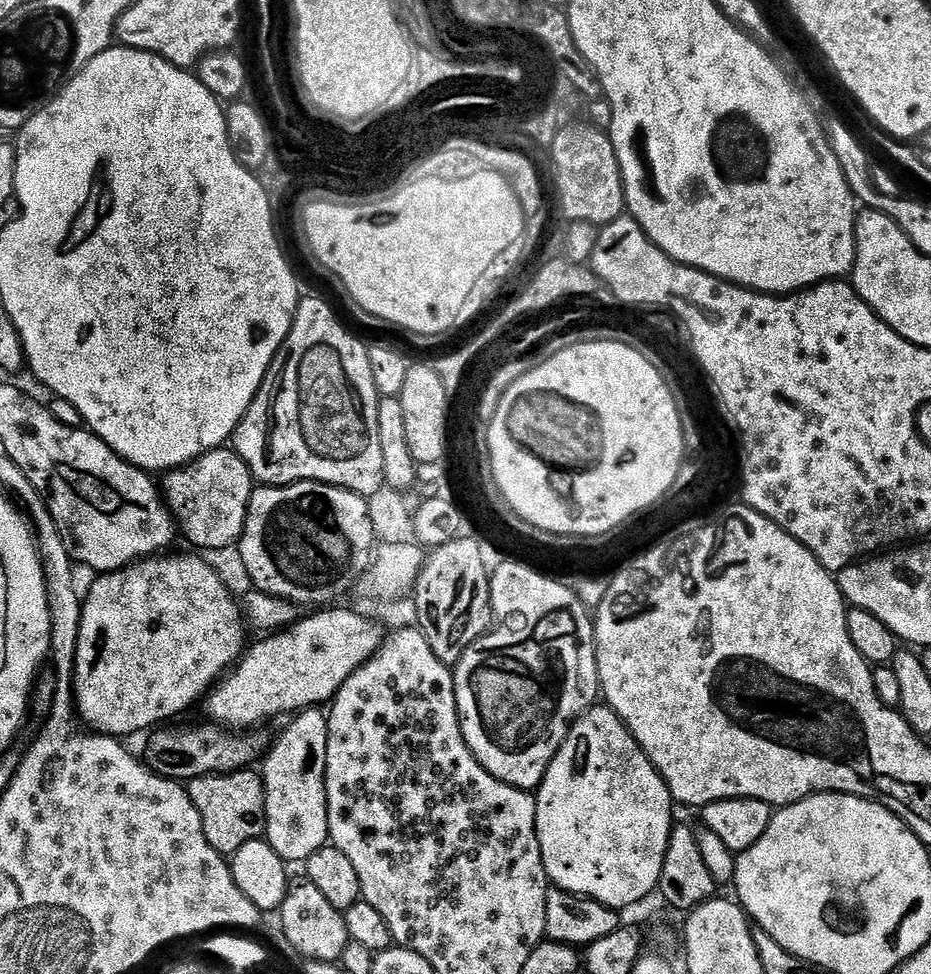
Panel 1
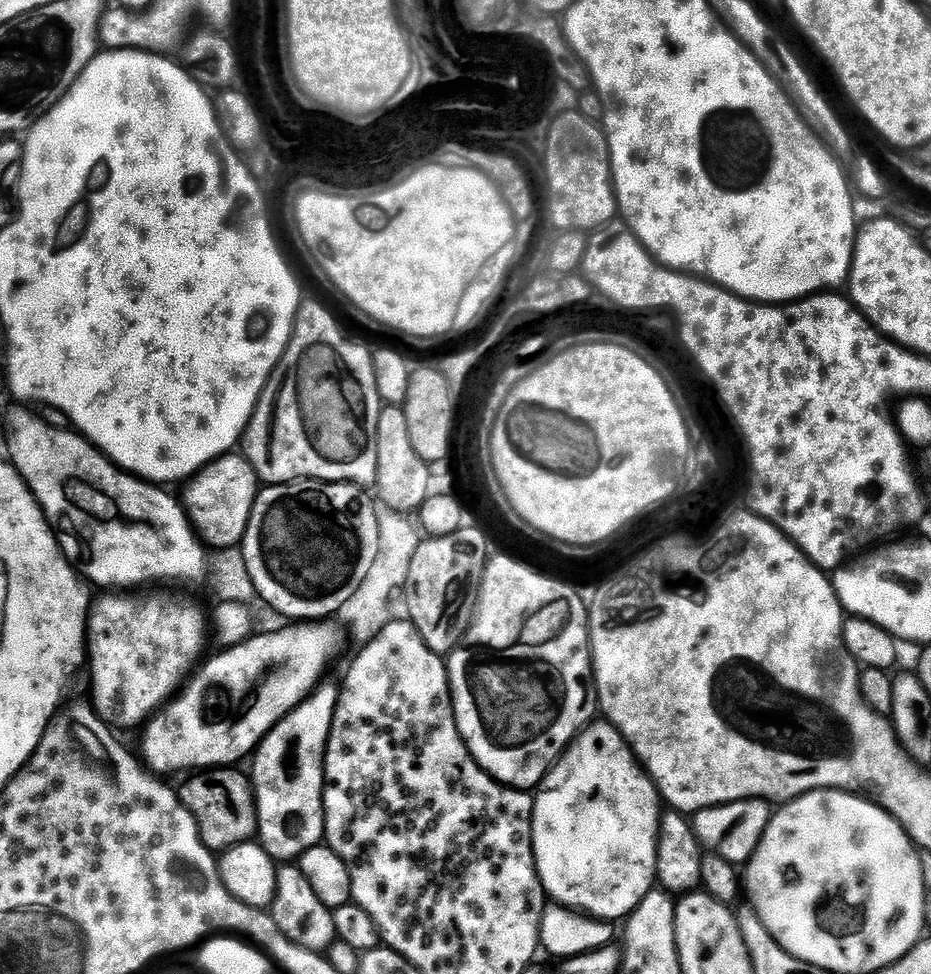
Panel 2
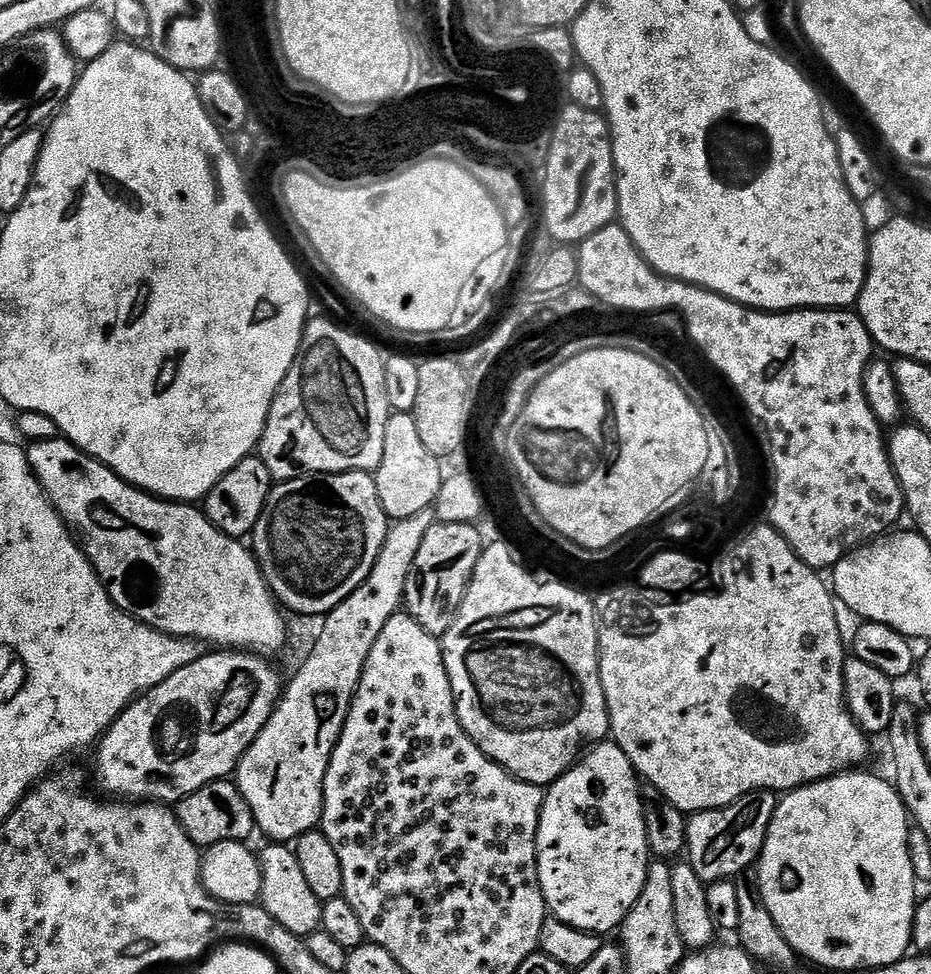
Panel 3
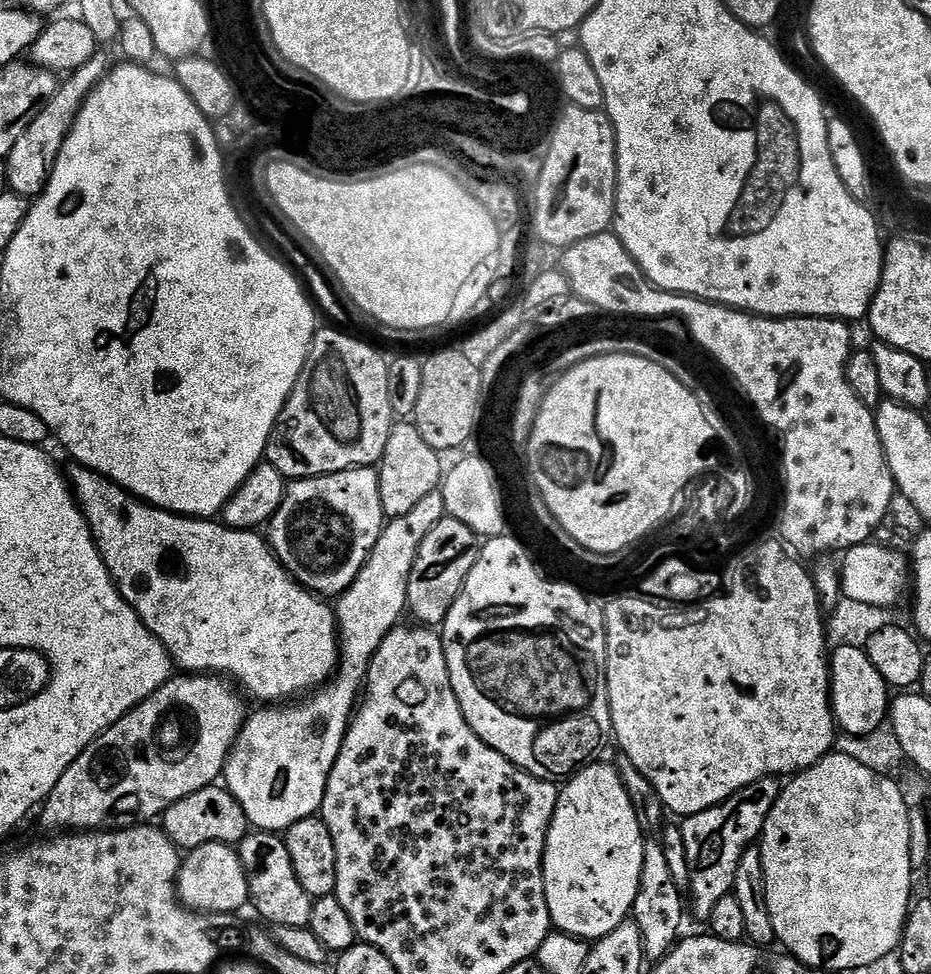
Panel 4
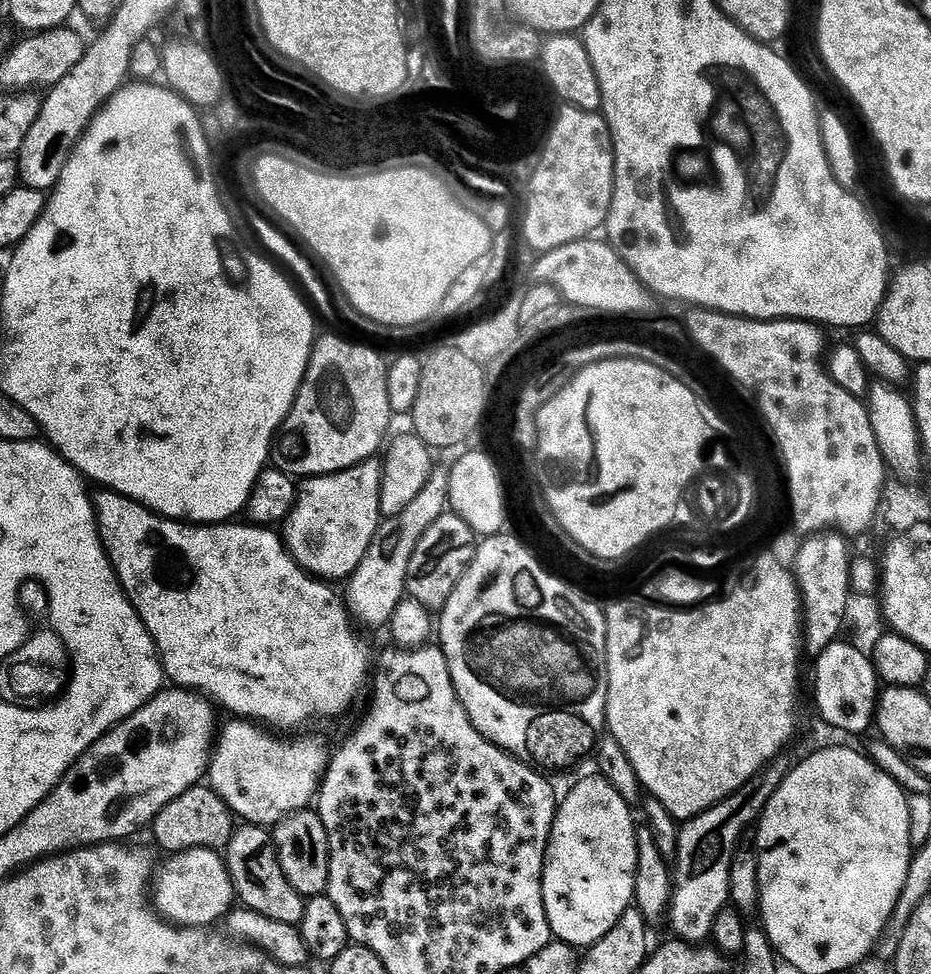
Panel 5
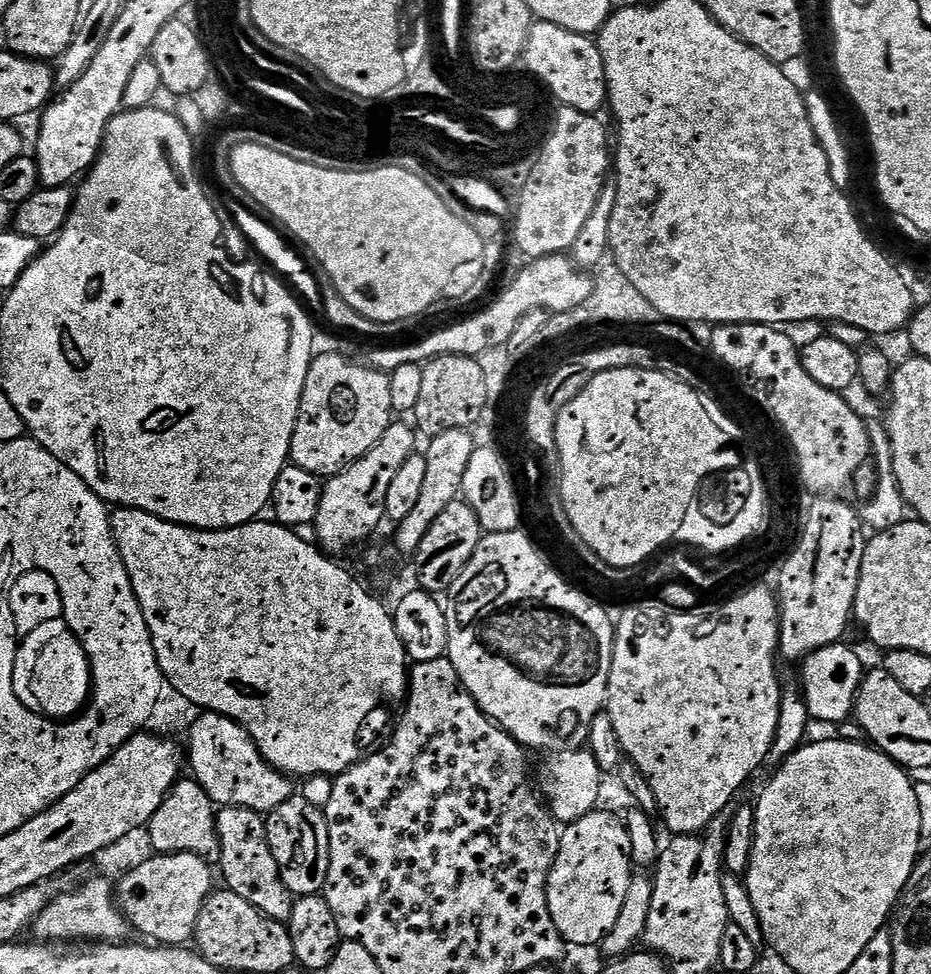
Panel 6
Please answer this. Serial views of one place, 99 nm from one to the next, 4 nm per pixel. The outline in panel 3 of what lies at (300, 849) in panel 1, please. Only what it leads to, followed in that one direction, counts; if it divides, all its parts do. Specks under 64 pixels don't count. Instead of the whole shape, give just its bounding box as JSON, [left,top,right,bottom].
[234,511,434,842]

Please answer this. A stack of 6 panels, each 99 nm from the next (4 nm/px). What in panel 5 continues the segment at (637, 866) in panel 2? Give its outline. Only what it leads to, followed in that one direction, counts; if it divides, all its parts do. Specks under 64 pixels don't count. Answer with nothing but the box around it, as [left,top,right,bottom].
[544,774,638,950]

